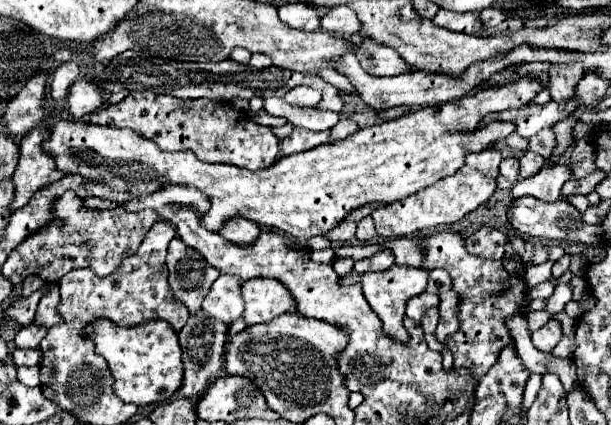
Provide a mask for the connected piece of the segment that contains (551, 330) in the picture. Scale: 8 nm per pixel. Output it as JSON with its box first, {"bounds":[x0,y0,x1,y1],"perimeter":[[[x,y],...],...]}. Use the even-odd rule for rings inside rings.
{"bounds":[531,320,563,352],"perimeter":[[[549,320],[543,328],[539,328],[531,334],[535,348],[541,352],[551,352],[557,346],[557,342],[561,340],[561,336],[563,336],[561,324],[557,320]]]}

